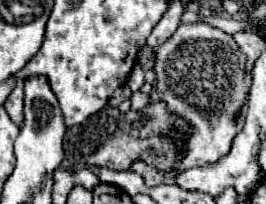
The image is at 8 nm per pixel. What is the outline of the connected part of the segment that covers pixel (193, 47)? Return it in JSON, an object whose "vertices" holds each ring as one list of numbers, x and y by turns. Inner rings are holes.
{"vertices":[[207,22,179,24,177,32,157,48,153,68,157,76,157,96,165,102,167,112,181,116,191,132,185,134,185,140,179,140,177,130,163,136,165,140,173,140,177,148,183,150,175,168,161,174,161,170,143,160,135,160,131,164,131,170,145,180,145,186,159,186,161,182,175,184,175,176,183,172,185,166,207,166,225,156,233,134,239,130,235,116,249,98,249,74,245,70,245,62,247,58,235,44,233,36,209,26]]}

